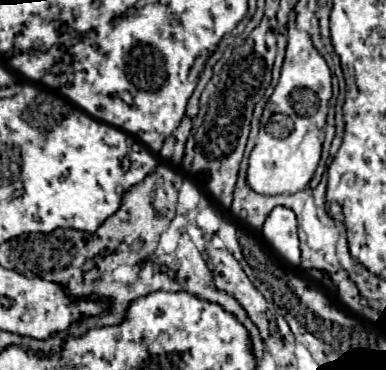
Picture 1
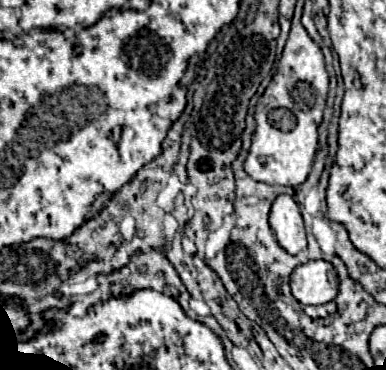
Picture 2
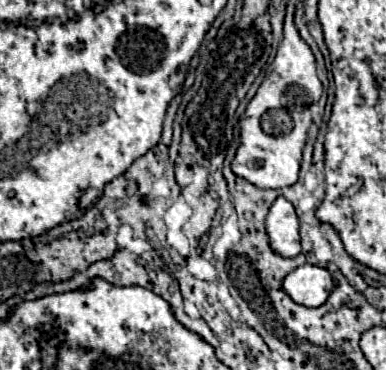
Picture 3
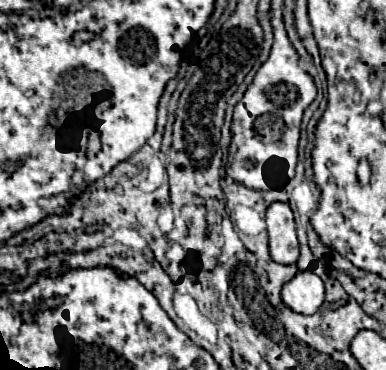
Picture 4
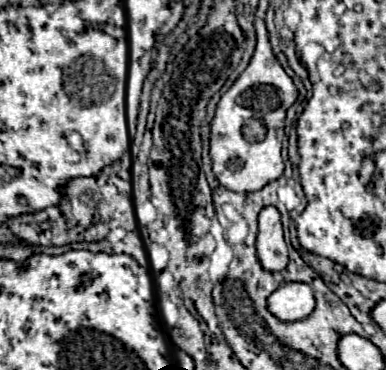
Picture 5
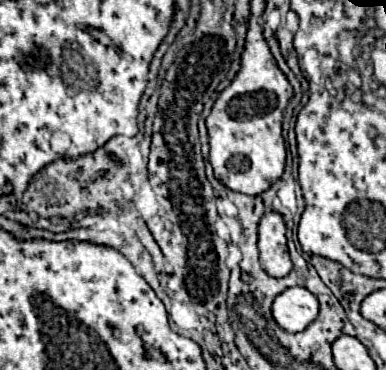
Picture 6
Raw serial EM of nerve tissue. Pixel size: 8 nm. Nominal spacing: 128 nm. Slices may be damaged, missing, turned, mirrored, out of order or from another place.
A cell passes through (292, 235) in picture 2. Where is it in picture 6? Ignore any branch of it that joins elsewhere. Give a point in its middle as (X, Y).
(276, 261)

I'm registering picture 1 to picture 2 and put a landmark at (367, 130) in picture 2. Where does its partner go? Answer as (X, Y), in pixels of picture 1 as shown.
(362, 137)

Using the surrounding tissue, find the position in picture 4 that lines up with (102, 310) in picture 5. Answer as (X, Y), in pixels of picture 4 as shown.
(89, 311)

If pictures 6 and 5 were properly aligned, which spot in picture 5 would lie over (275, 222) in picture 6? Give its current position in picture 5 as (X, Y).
(266, 223)

